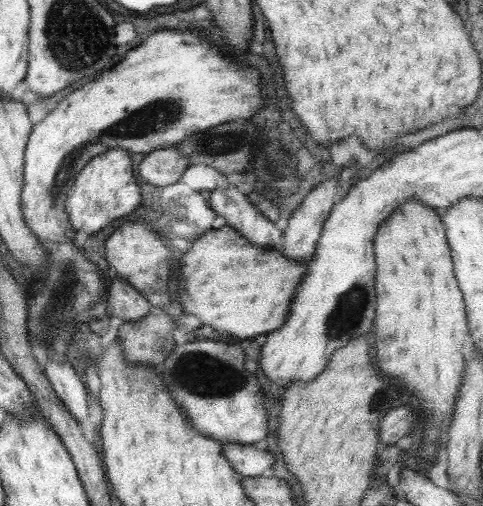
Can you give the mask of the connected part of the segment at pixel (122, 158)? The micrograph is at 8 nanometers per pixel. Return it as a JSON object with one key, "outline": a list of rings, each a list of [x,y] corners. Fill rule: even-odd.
{"outline":[[[120,147],[106,150],[95,155],[75,176],[72,187],[67,190],[64,212],[72,231],[83,231],[93,235],[111,221],[133,213],[139,205],[139,187],[133,178],[131,160],[126,151]]]}

